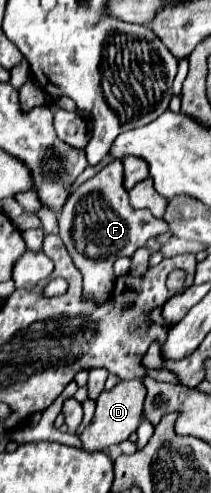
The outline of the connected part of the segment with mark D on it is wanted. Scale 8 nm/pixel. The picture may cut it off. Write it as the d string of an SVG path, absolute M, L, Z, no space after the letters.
M139 379L133 381L121 381L111 391L103 391L97 397L97 409L91 419L91 423L83 429L79 435L85 451L105 451L111 445L123 443L139 425L141 411L143 411L143 399L145 399L145 387Z

